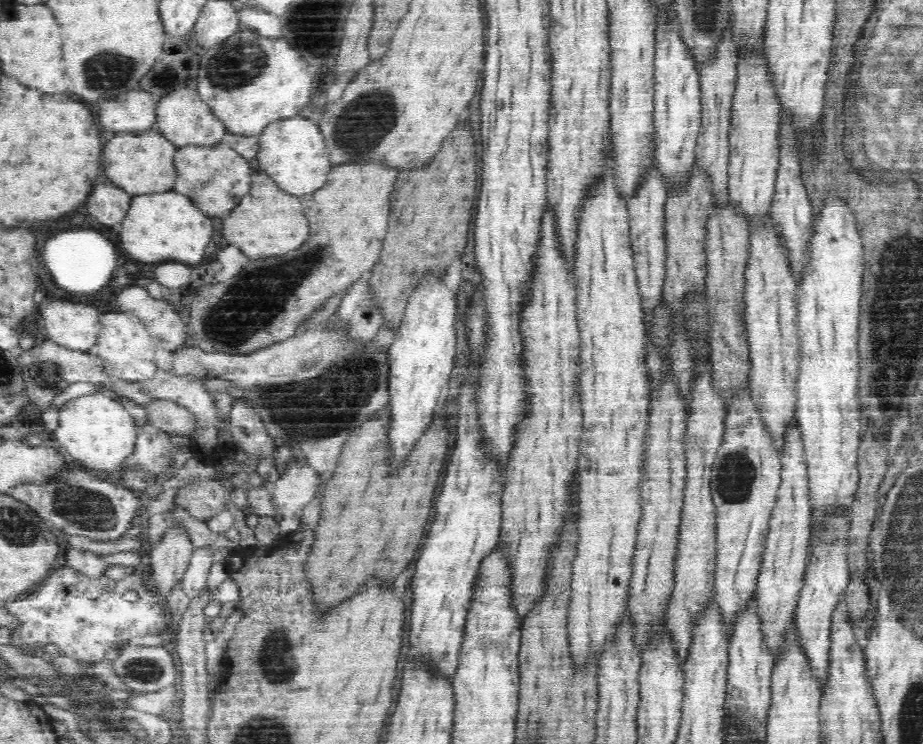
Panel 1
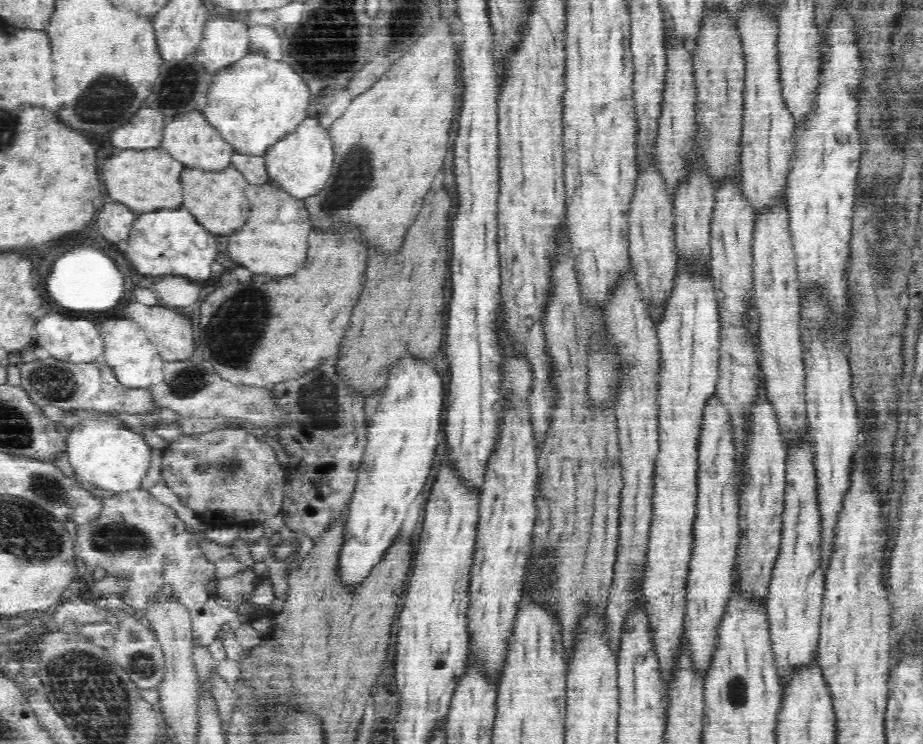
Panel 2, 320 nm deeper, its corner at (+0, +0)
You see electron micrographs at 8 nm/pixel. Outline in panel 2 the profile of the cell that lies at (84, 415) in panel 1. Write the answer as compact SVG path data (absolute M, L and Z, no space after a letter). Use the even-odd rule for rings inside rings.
M91 417L75 421L66 436L65 451L74 472L90 485L120 493L140 488L150 466L150 450L143 436L112 417Z

